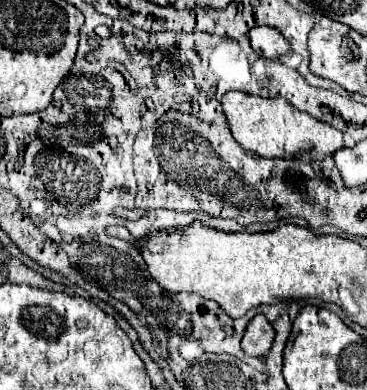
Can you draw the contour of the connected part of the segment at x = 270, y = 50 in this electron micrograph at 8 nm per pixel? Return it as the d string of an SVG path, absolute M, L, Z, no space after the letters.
M252 27L248 31L250 45L256 53L268 59L278 59L280 55L286 55L290 51L288 41L272 27Z

